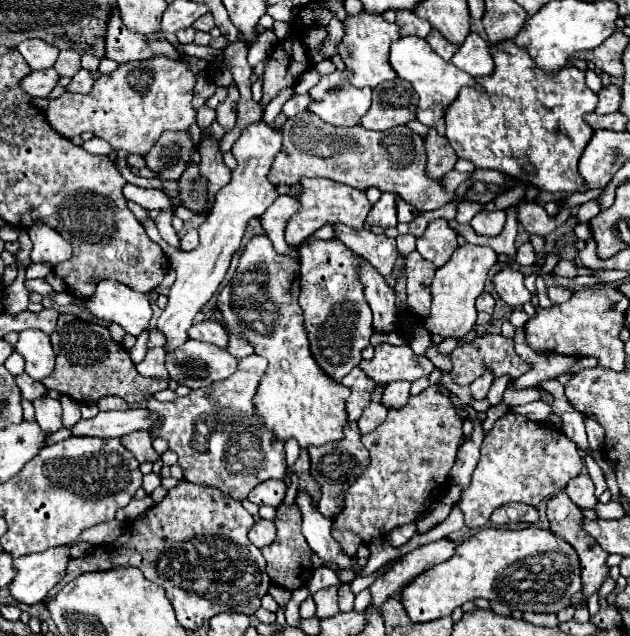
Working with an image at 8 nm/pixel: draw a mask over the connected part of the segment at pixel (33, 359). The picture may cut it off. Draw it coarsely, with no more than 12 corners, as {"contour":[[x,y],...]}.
{"contour":[[36,329],[20,333],[16,351],[26,373],[42,381],[54,369],[50,337]]}

